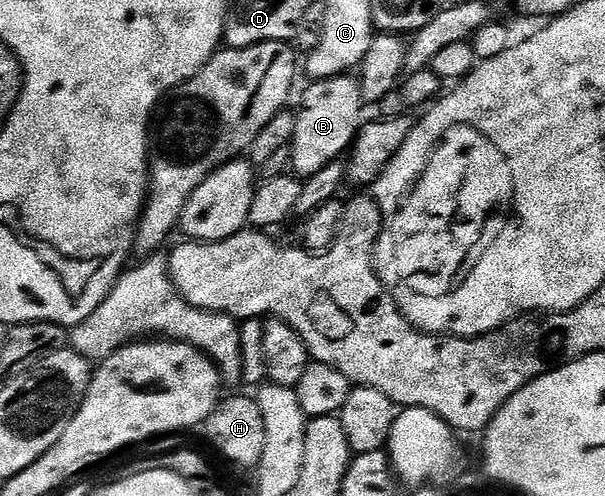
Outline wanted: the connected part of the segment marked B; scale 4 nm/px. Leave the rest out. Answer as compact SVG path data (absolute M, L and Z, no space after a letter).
M352 75L315 80L308 86L301 108L296 109L297 121L291 145L291 168L301 178L319 174L323 166L341 160L353 147L353 140L363 127L361 85Z

